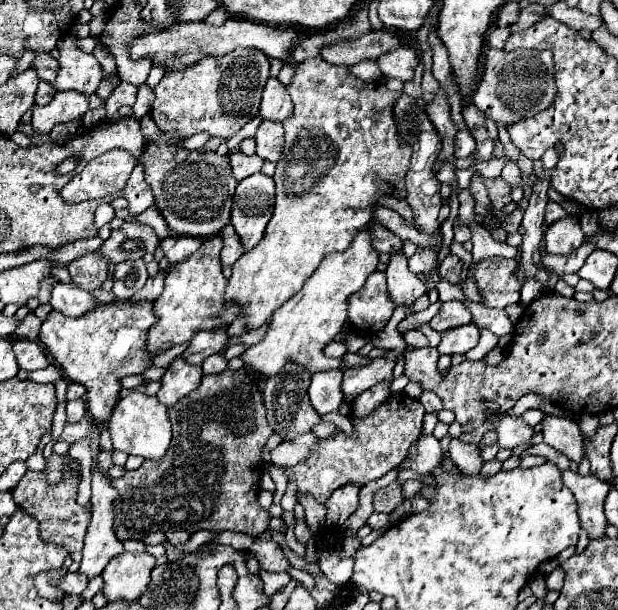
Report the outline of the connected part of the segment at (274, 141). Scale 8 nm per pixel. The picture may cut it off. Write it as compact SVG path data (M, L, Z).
M263 120L255 134L255 140L257 140L257 156L261 156L263 160L269 160L269 162L277 162L281 158L281 150L283 150L281 122Z

